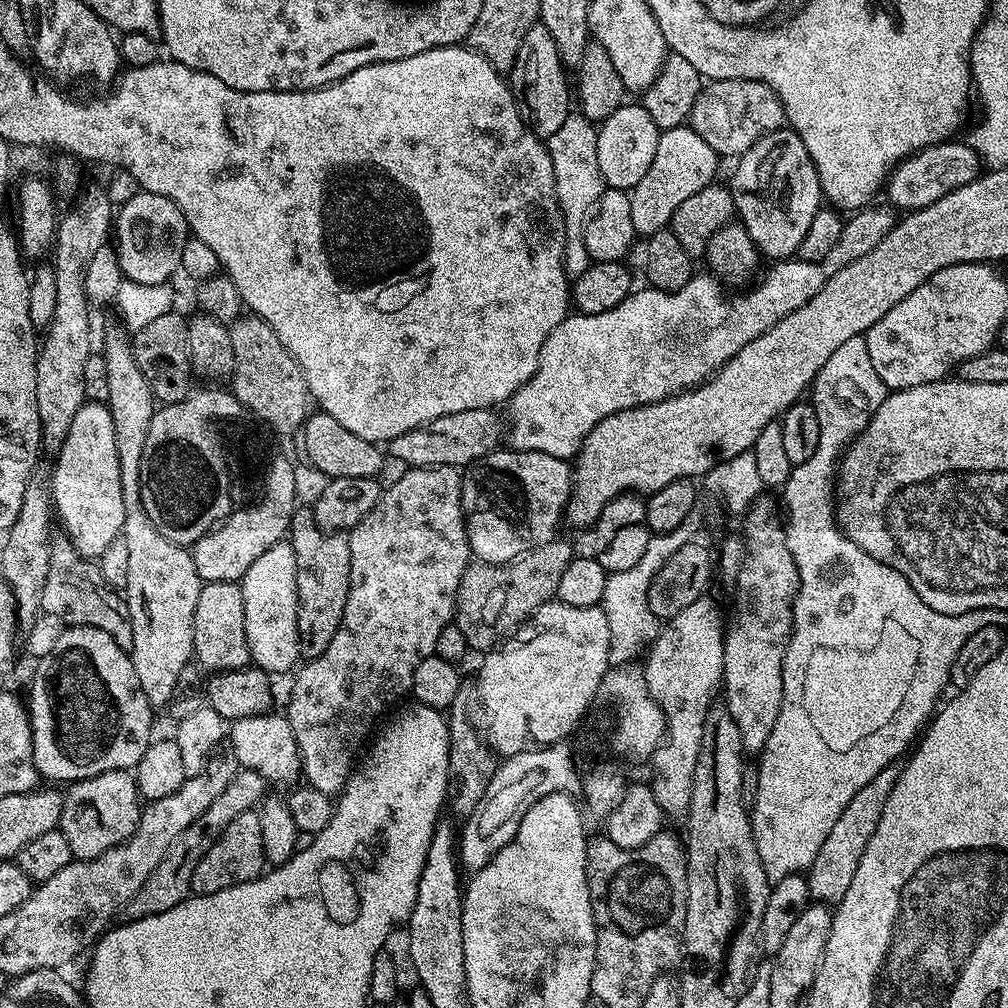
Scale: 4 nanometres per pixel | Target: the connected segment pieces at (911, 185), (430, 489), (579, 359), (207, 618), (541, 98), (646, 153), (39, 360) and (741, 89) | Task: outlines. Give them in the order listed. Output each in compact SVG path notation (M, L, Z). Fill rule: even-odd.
M966 142L956 143L931 144L900 161L886 181L887 203L896 210L925 208L938 202L938 198L946 198L946 194L958 190L958 186L966 186L978 179L982 175L980 157Z
M450 466L408 468L389 488L387 485L381 491L380 501L374 510L370 510L370 514L366 514L366 518L362 518L362 522L347 533L350 590L342 622L334 638L330 638L330 646L326 646L318 658L307 661L304 669L301 667L295 673L296 681L288 696L286 715L297 740L300 768L303 779L308 779L305 780L307 787L333 798L339 797L357 763L356 751L360 747L363 749L369 739L368 731L372 723L395 700L409 695L418 662L437 651L436 643L444 627L453 623L458 586L473 559L461 498L461 469Z
M865 206L844 220L842 234L826 258L819 262L789 258L773 263L772 269L745 296L724 296L724 288L715 275L696 274L677 292L663 292L661 288L651 286L637 287L632 295L614 306L614 310L565 316L550 338L546 338L536 373L507 401L507 443L509 440L512 443L509 445L518 452L554 454L554 458L571 461L583 448L590 430L594 430L602 418L665 400L667 396L677 396L679 392L687 392L689 388L712 379L723 364L730 362L730 358L746 346L746 342L754 342L754 338L766 334L779 320L786 318L786 314L798 310L798 306L806 306L806 302L810 302L810 298L814 298L814 294L818 294L818 290L822 290L826 282L842 270L842 266L858 262L862 254L870 254L870 250L890 234L894 223L893 209L876 207Z
M210 582L200 589L198 606L194 606L194 642L192 651L201 669L209 673L233 672L236 668L249 667L250 657L246 642L246 622L244 621L244 603L242 590L236 582Z
M538 22L526 30L526 38L522 38L516 64L510 73L510 87L520 108L520 117L534 135L550 137L554 130L562 127L562 122L566 122L570 114L570 76L558 54L558 46L554 46L554 38L550 38L550 30L546 30L544 24Z
M625 103L614 114L601 121L597 129L598 166L602 169L605 185L614 189L631 191L642 180L654 160L655 151L658 150L658 138L661 129L647 114L641 103Z
M103 183L81 187L71 201L72 209L59 217L54 237L54 251L50 263L54 270L55 309L50 326L43 333L42 343L36 354L36 397L40 438L45 453L59 453L66 434L70 434L70 422L74 414L85 404L84 375L86 358L94 354L92 348L92 316L86 298L86 266L98 251L98 246L109 243L114 228L114 206Z
M726 79L707 83L691 108L688 119L700 138L709 143L719 157L738 158L767 132L783 127L781 100L760 80Z

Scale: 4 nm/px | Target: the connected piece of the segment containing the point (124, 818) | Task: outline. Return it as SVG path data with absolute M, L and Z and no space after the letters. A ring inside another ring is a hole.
M110 770L67 785L58 831L66 834L75 859L98 858L98 854L128 841L138 826L141 811L142 797L135 775L128 770Z

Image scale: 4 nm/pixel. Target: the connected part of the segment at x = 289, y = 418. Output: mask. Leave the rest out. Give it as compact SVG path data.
M242 314L229 327L230 342L234 346L234 366L230 373L230 390L236 395L236 400L249 413L253 412L264 424L269 424L276 432L288 436L291 432L299 433L304 427L305 420L310 415L310 397L306 378L298 366L296 359L278 342L278 334L270 330L268 323L262 318L251 314Z

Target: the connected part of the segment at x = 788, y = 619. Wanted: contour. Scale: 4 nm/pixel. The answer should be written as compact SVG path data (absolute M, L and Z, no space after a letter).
M761 495L759 500L755 500L751 508L743 513L744 532L742 531L744 542L744 564L735 573L734 579L740 587L740 592L744 595L744 600L748 603L748 612L740 612L732 620L732 629L729 627L724 634L724 678L722 681L722 704L727 708L730 718L734 718L734 726L738 728L738 734L742 738L742 746L745 753L759 754L764 750L764 743L770 738L770 730L774 730L774 722L778 722L778 714L780 713L780 703L782 702L782 666L784 665L784 655L788 649L788 640L792 637L792 599L796 597L796 591L800 585L798 578L798 568L794 566L794 560L790 554L790 550L786 546L786 538L784 537L785 521L782 519L781 509L771 500L771 495Z

